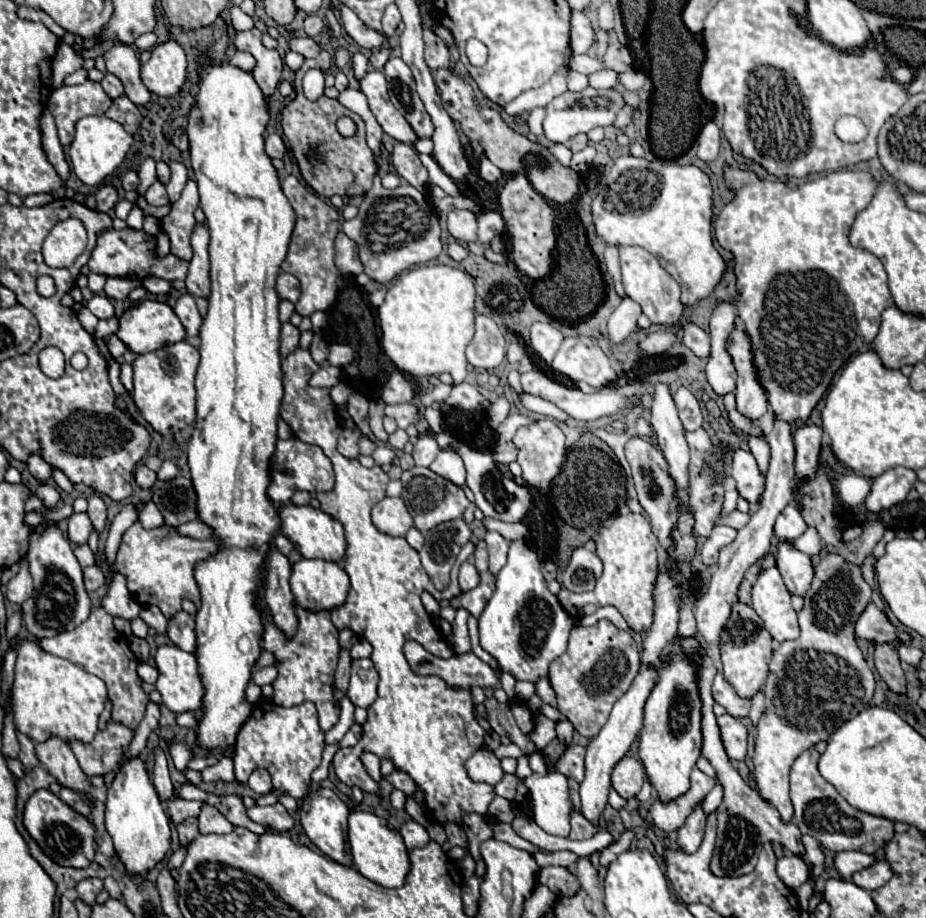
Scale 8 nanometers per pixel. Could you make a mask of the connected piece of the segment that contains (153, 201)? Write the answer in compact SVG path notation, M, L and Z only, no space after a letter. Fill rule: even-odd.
M160 181L152 183L152 185L148 187L148 191L146 191L146 201L148 201L150 205L168 205L170 199L168 199L166 187L164 187Z

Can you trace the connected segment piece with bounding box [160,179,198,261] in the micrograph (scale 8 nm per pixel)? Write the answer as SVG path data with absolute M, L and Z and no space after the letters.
M188 179L180 199L170 203L170 213L160 219L160 229L170 237L170 245L172 245L170 253L174 253L186 261L192 259L190 235L196 225L196 219L194 219L196 207L198 207L196 181Z

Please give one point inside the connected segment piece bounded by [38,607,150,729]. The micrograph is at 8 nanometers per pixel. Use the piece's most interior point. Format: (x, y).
(96, 646)

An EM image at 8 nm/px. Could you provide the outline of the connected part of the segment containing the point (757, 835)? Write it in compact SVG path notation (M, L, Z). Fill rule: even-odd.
M700 645L696 657L696 683L698 683L698 691L700 691L700 699L702 699L702 757L706 757L710 761L710 765L716 771L716 781L720 783L722 791L724 791L724 799L716 809L716 819L718 819L718 839L716 839L716 849L710 861L710 871L718 877L740 877L746 875L750 871L754 871L756 861L758 861L758 853L762 849L764 843L782 843L788 851L792 851L794 855L802 857L804 855L804 845L800 841L800 829L794 823L782 823L778 811L766 803L758 791L750 789L744 779L738 775L738 771L732 767L722 739L720 739L720 729L716 723L716 715L712 711L714 707L714 699L710 693L712 687L712 679L716 675L716 667L712 657L706 653L706 647Z

